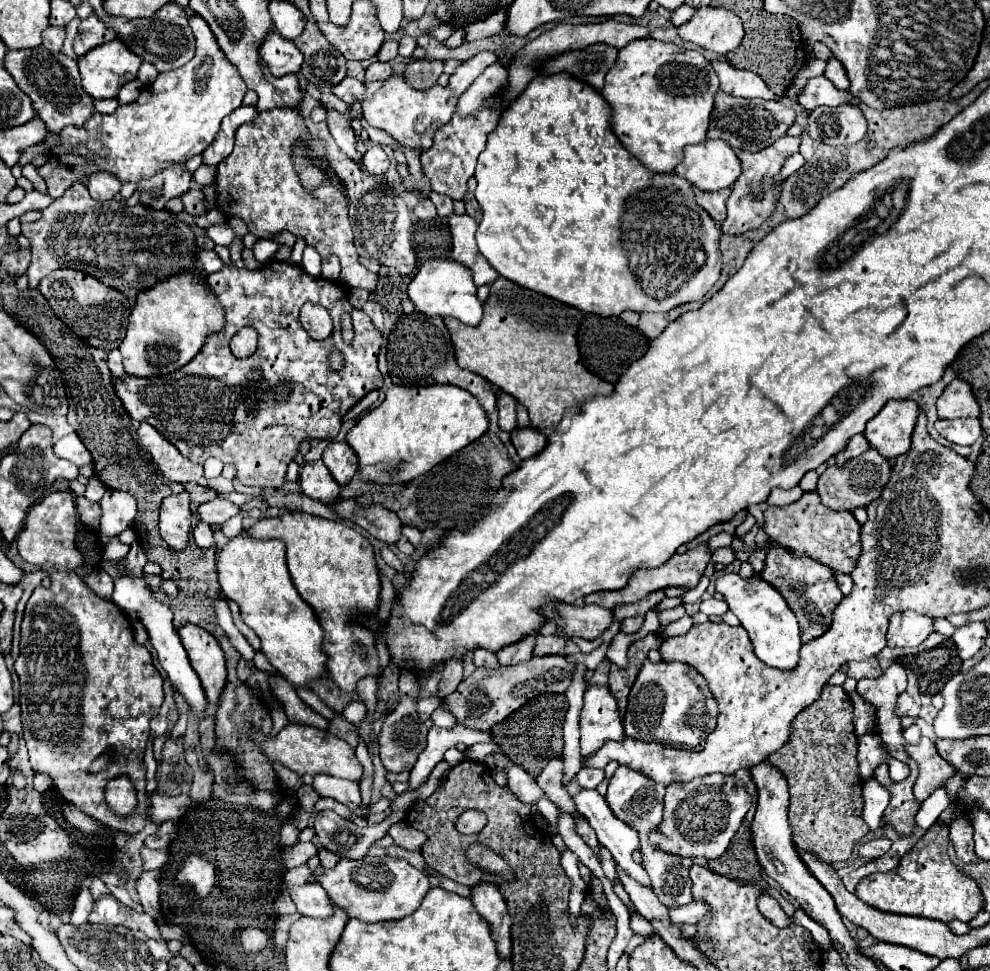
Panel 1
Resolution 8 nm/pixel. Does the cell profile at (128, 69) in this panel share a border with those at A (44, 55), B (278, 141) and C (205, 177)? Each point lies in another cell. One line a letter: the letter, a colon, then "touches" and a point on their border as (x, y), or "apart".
A: touches (81, 82)
B: apart
C: apart

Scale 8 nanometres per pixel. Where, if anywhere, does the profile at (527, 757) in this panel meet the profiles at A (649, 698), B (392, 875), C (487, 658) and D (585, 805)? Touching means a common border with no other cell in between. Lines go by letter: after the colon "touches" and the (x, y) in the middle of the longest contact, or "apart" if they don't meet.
A: apart
B: apart
C: apart
D: apart

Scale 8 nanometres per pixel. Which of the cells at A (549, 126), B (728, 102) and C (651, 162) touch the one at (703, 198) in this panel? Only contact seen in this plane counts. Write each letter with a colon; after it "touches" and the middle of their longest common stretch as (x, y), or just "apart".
A: touches (703, 207)
B: apart
C: apart

